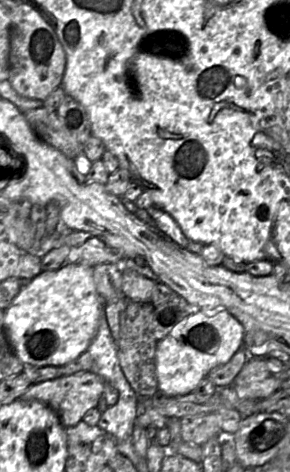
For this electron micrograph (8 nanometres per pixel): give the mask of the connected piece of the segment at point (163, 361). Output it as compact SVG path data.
M193 309L157 344L155 363L160 394L178 397L193 393L213 368L226 364L243 348L243 339L242 324L226 310Z

